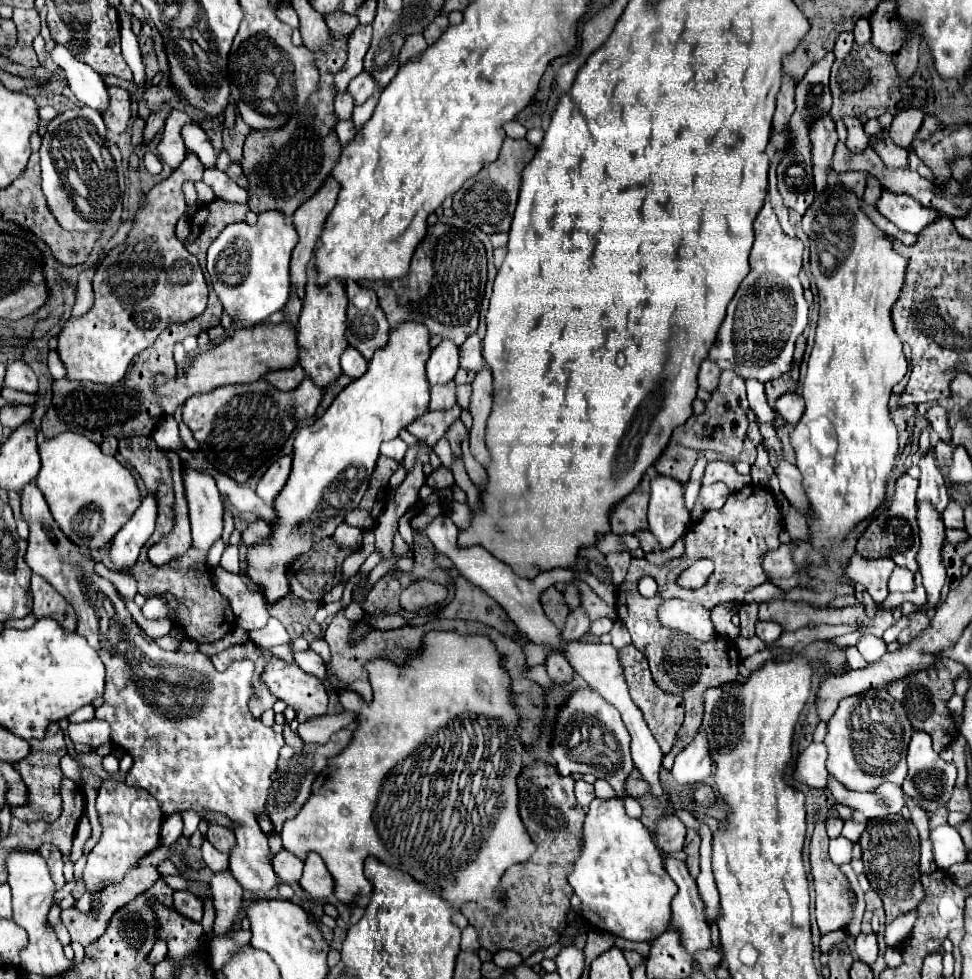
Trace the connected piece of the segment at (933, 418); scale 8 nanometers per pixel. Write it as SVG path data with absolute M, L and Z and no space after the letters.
M933 406L933 408L929 408L927 418L929 418L929 424L935 428L935 432L939 434L939 438L943 442L951 442L951 430L949 430L949 424L947 424L947 412L941 406Z

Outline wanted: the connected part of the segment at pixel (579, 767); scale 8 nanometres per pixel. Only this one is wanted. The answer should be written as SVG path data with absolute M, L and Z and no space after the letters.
M585 688L577 690L569 698L569 702L561 708L555 726L551 756L555 758L557 768L563 776L593 774L595 778L607 780L619 798L627 798L625 780L635 768L629 746L631 746L631 736L623 726L621 714L611 704L607 704L597 692Z

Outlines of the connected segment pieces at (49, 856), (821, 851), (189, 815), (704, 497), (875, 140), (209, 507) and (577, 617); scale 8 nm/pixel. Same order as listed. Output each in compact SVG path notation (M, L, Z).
M43 844L39 848L39 854L47 860L51 876L55 880L55 886L59 890L65 884L65 878L63 878L63 854L57 850L57 846L51 846L51 844Z
M817 822L815 830L811 834L811 846L809 846L809 860L811 860L811 874L813 874L813 884L815 884L815 894L817 894L817 924L823 934L833 932L833 930L845 930L851 924L853 918L853 904L851 900L843 898L843 890L849 886L847 878L843 872L829 860L827 854L829 838L825 834L825 824Z
M181 812L181 820L183 820L183 838L191 838L191 834L197 830L197 826L199 826L199 822L201 822L201 818L199 818L199 814L197 812Z
M715 482L711 486L703 486L699 492L699 500L705 504L707 510L721 508L729 498L729 488L723 482Z
M883 134L883 138L879 136L871 136L869 138L869 146L881 156L881 160L885 162L887 168L907 168L907 154L909 150L899 148L889 134Z
M183 462L183 482L189 506L193 544L199 550L209 550L223 532L223 500L215 478L199 472Z
M577 608L577 610L573 610L569 614L567 626L563 630L563 636L567 640L579 640L579 638L583 638L589 632L589 626L591 626L591 620L589 620L587 612L583 608Z

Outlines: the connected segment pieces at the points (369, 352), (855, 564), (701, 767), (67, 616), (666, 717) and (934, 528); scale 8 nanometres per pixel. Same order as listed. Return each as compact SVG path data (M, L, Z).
M349 280L345 284L345 292L349 298L347 342L369 360L377 348L387 344L389 338L387 318L373 290Z
M855 552L843 568L843 574L855 584L863 584L871 598L881 604L887 598L887 580L893 568L895 562L891 562L891 558L861 558L861 554Z
M699 728L693 742L677 754L671 774L679 784L685 784L689 790L693 790L699 786L699 782L705 782L709 778L711 766L711 744L707 732Z
M33 574L31 578L31 594L33 594L33 616L39 618L53 618L57 620L65 630L77 628L77 614L73 606L51 586L45 582L45 578L39 578L39 574Z
M627 646L619 652L619 658L621 658L621 664L623 664L623 670L625 670L625 680L627 680L627 686L629 686L629 694L633 698L633 702L637 704L637 708L643 712L651 732L659 744L661 751L664 755L668 754L673 744L675 743L679 728L683 724L683 712L685 712L685 706L683 706L683 700L679 698L679 694L671 694L671 692L665 692L661 690L653 678L651 678L651 672L649 672L649 664L647 664L647 658L635 648L635 646Z
M917 502L917 524L919 524L919 574L923 576L923 586L927 590L929 602L919 608L925 612L931 606L939 604L939 594L945 584L945 564L941 558L941 550L945 546L945 524L943 514L931 506L931 502Z

